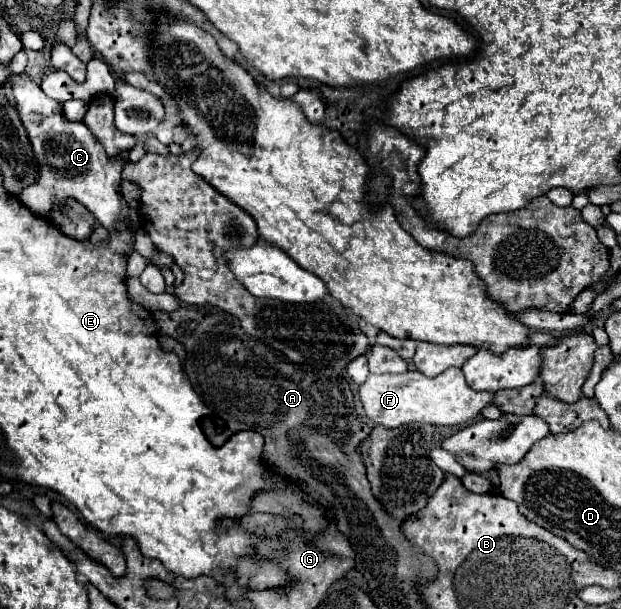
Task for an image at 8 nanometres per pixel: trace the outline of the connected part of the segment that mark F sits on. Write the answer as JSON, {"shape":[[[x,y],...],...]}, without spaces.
{"shape":[[[450,367],[436,377],[426,377],[420,371],[406,371],[402,375],[370,375],[360,387],[360,401],[366,415],[384,427],[400,427],[404,423],[432,423],[432,425],[466,425],[474,421],[482,409],[494,403],[494,393],[474,391],[466,385],[460,367]]]}

